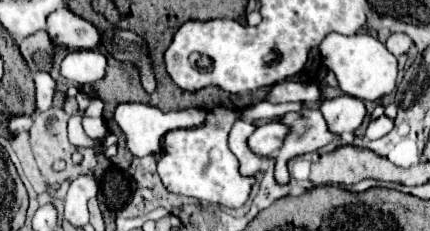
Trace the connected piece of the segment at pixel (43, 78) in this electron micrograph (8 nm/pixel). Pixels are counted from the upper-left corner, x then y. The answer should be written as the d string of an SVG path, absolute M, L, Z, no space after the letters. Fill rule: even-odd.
M36 72L34 74L34 82L36 82L36 104L38 104L38 110L44 112L44 110L48 110L52 106L56 80L48 72Z

